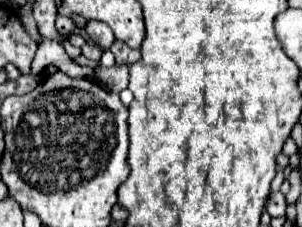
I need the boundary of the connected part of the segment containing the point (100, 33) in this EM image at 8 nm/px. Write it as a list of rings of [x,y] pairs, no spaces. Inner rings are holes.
[[[90,20],[88,26],[86,26],[86,34],[88,34],[96,44],[100,44],[102,50],[110,50],[110,46],[112,46],[112,42],[114,42],[112,30],[110,30],[106,24],[102,24],[102,22]]]

